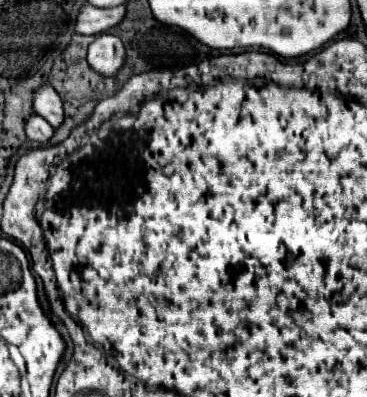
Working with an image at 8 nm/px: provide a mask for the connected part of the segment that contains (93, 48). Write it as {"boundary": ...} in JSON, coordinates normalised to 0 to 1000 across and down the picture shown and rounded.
{"boundary":[[[267,88],[240,118],[240,159],[278,194],[316,194],[343,164],[343,118],[316,88]]]}

